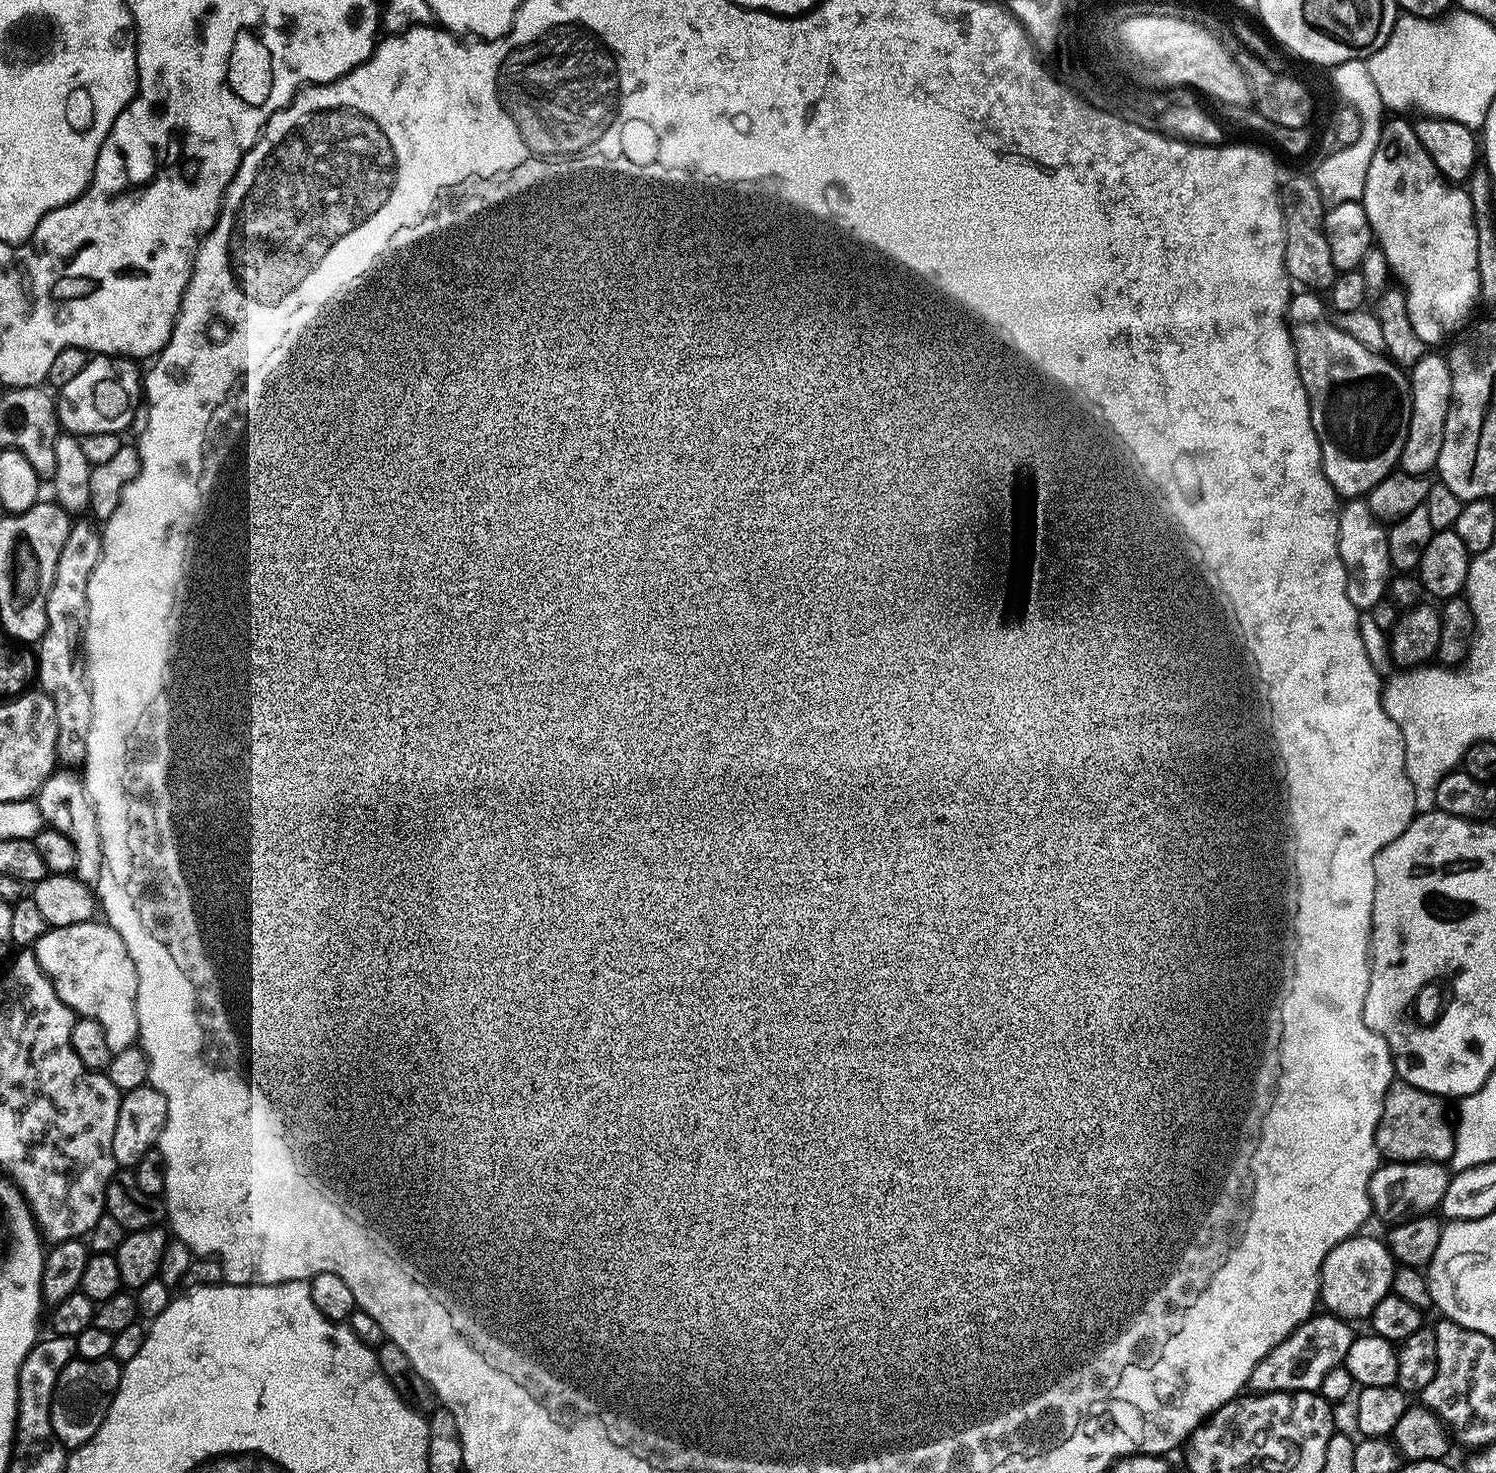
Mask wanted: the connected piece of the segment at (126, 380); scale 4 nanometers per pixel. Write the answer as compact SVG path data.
M96 354L89 359L86 370L81 370L71 381L66 382L58 390L56 401L56 418L59 427L65 433L77 438L89 436L90 434L102 434L103 432L123 433L124 428L132 424L132 419L136 416L136 407L142 404L142 372L136 369L137 361L132 358L122 356L105 356Z

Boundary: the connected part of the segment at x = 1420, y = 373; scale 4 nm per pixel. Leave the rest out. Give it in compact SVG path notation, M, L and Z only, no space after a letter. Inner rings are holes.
M1426 354L1419 362L1411 365L1410 383L1412 385L1412 413L1406 446L1402 446L1398 468L1399 471L1409 472L1415 476L1428 476L1438 462L1438 454L1442 450L1442 438L1446 430L1448 408L1452 404L1452 383L1447 359L1443 355Z

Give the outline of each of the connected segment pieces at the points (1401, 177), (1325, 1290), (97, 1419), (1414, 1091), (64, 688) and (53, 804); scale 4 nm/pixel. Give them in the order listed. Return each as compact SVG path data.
M1404 118L1396 119L1400 120L1387 121L1382 143L1374 150L1374 158L1370 158L1362 203L1366 218L1370 218L1375 243L1384 251L1391 275L1400 279L1398 284L1404 293L1410 326L1414 326L1414 334L1426 346L1432 346L1459 333L1469 323L1472 307L1478 304L1478 234L1467 191L1444 179L1422 142L1418 142L1415 127Z
M1357 1234L1338 1242L1338 1246L1326 1254L1320 1267L1319 1303L1325 1313L1337 1316L1339 1320L1367 1321L1374 1306L1378 1306L1378 1302L1382 1302L1382 1298L1392 1291L1394 1270L1398 1267L1392 1252L1383 1239L1375 1240L1372 1236L1364 1235Z
M107 1356L97 1360L73 1358L58 1374L50 1406L50 1422L53 1437L63 1444L65 1449L80 1448L87 1440L94 1438L94 1434L98 1434L114 1402L114 1394L120 1385L121 1371L121 1361Z
M1393 1086L1388 1090L1384 1109L1376 1127L1376 1149L1388 1162L1444 1162L1451 1157L1454 1128L1435 1108L1430 1092L1407 1086Z
M73 523L66 546L62 546L62 554L58 554L58 570L54 570L54 582L46 598L48 625L38 642L38 688L54 702L58 714L56 754L64 766L83 765L86 754L84 737L88 735L92 717L92 695L88 689L86 668L78 662L82 656L84 625L88 623L88 583L94 566L98 566L102 539L101 529L92 524Z
M56 770L45 780L38 793L38 803L42 818L51 827L56 828L70 842L74 842L76 851L76 870L74 875L79 880L96 882L104 872L104 855L102 854L102 838L98 830L98 818L88 801L88 793L84 790L84 781L79 775L74 776L70 770Z

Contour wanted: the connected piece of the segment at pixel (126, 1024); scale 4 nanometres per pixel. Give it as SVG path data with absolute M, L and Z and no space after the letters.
M90 919L74 926L49 927L48 931L42 934L42 938L38 938L34 951L58 998L62 998L62 1002L66 1002L66 1006L70 1006L77 1017L94 1018L94 1022L99 1022L102 1030L106 1030L106 1042L114 1053L133 1047L140 1035L136 1013L138 974L134 958L130 958L130 950L126 950L126 942L122 942L122 938L107 922L96 923L95 919Z

